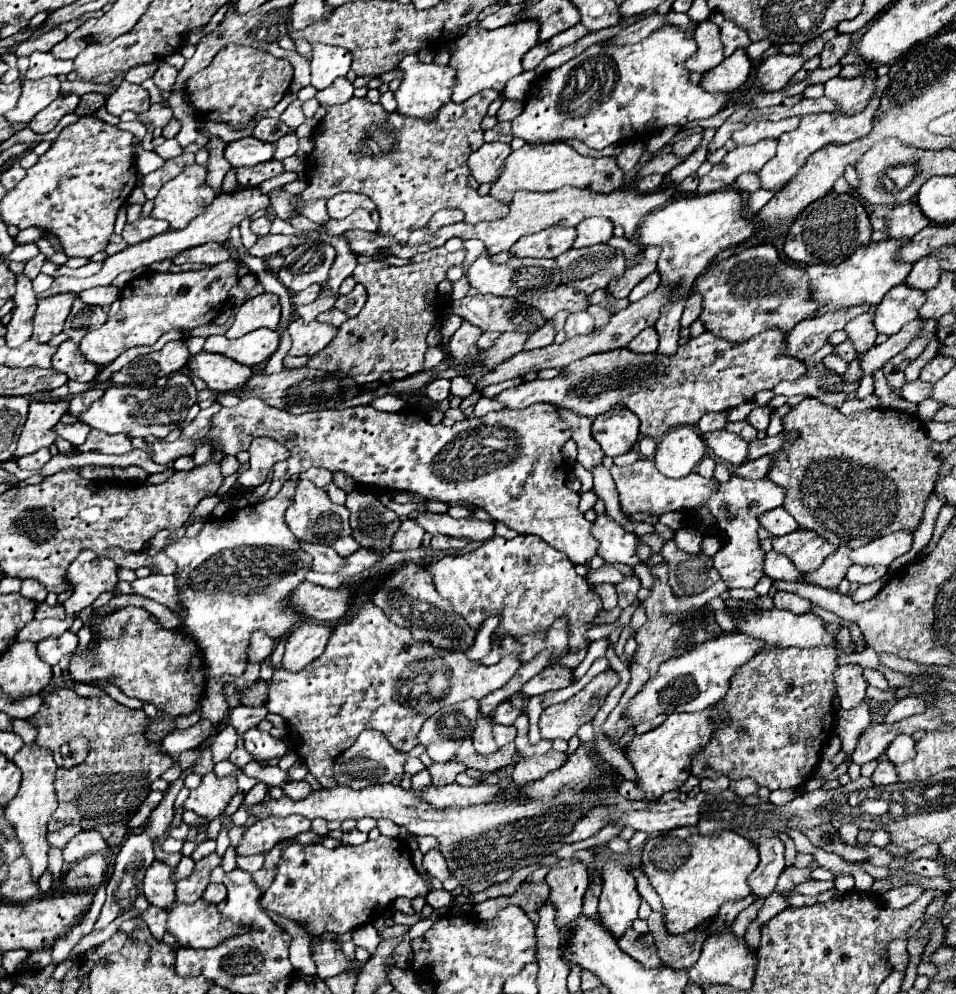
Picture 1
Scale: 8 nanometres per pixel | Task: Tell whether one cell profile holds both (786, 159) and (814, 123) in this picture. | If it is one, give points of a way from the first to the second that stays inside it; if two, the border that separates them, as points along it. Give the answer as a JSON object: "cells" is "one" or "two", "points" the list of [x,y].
{"cells":"one","points":[[804,140]]}

